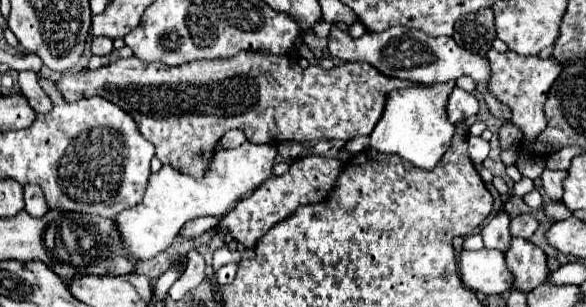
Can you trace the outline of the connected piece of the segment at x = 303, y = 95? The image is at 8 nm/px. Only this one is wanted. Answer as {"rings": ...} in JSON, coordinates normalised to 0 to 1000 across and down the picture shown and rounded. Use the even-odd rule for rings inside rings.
{"rings":[[[406,173],[392,192],[369,199],[331,199],[304,218],[287,218],[276,205],[246,205],[235,186],[205,192],[191,212],[164,228],[143,225],[137,238],[109,238],[96,270],[113,329],[133,329],[143,316],[171,309],[195,342],[208,349],[232,407],[239,433],[266,479],[266,511],[280,537],[294,537],[307,564],[324,577],[345,577],[352,537],[362,518],[365,472],[389,420],[413,420],[430,466],[474,472],[485,459],[543,459],[543,453],[584,453],[597,459],[611,440],[631,440],[652,381],[662,303],[686,283],[703,283],[713,270],[679,264],[676,251],[648,244],[645,225],[625,205],[584,205],[567,231],[549,218],[512,225],[505,192],[491,179],[447,179],[447,173]]]}

